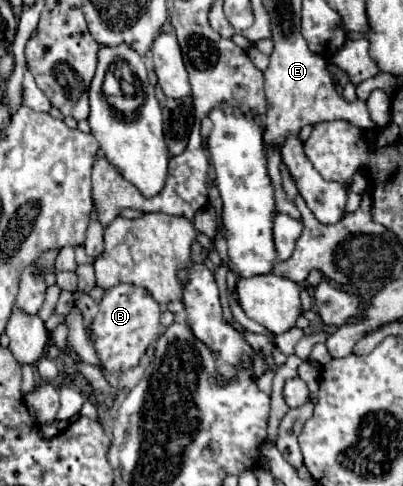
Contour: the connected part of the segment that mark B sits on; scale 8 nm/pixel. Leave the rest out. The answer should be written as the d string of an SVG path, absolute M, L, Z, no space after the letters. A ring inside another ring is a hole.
M119 284L109 288L99 304L99 314L89 326L89 330L97 336L95 348L101 356L103 366L115 372L133 368L145 354L149 342L161 334L159 318L161 318L159 304L145 288L133 284Z

